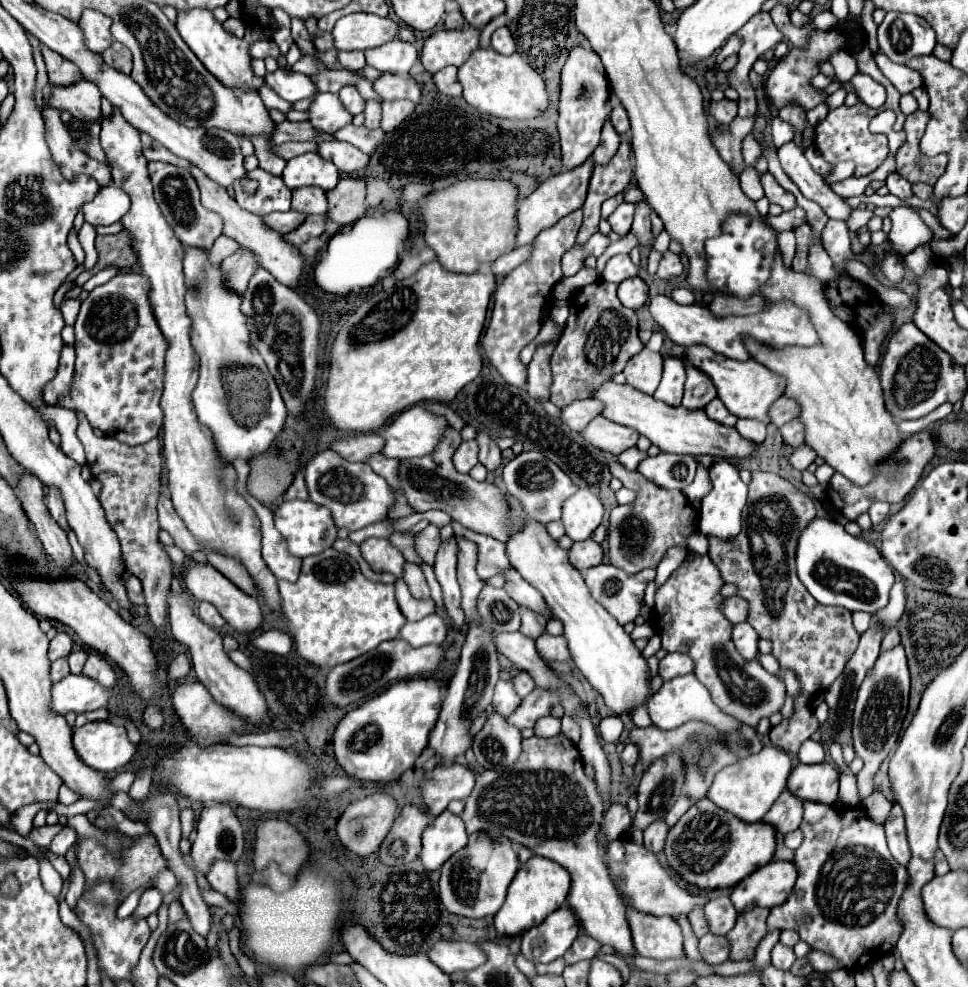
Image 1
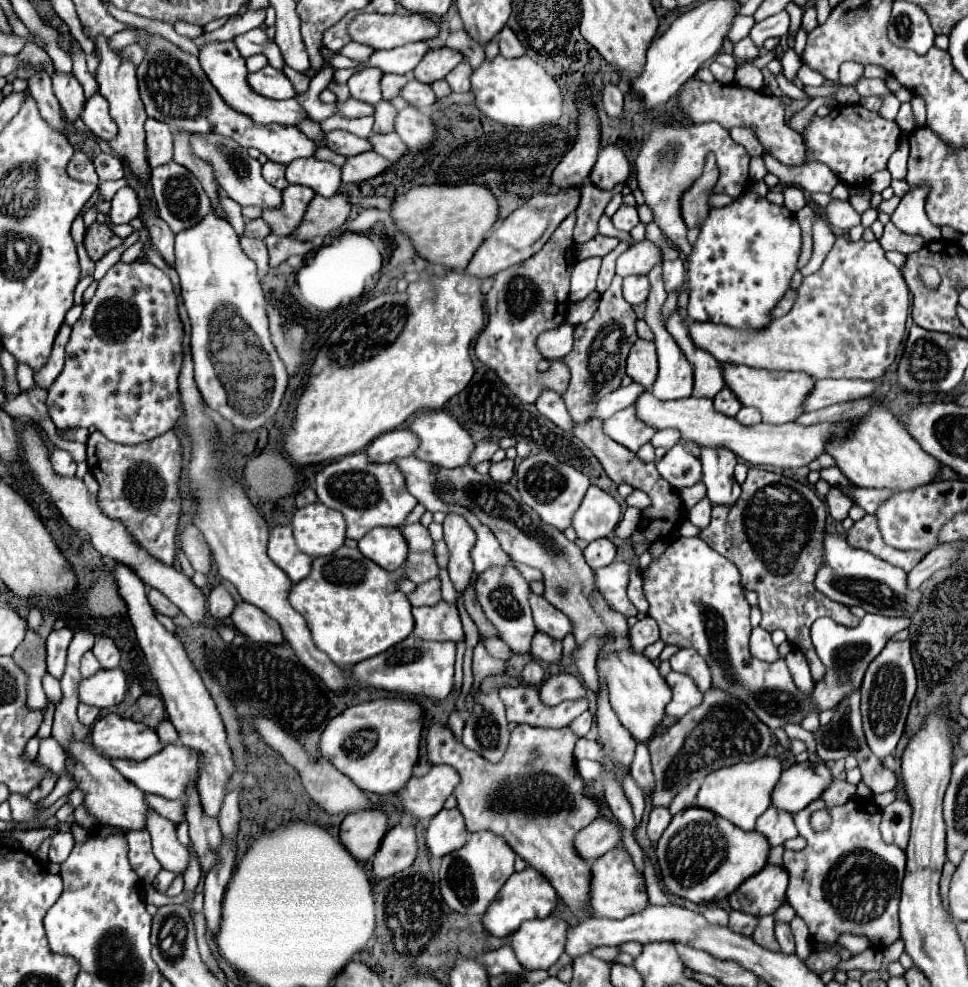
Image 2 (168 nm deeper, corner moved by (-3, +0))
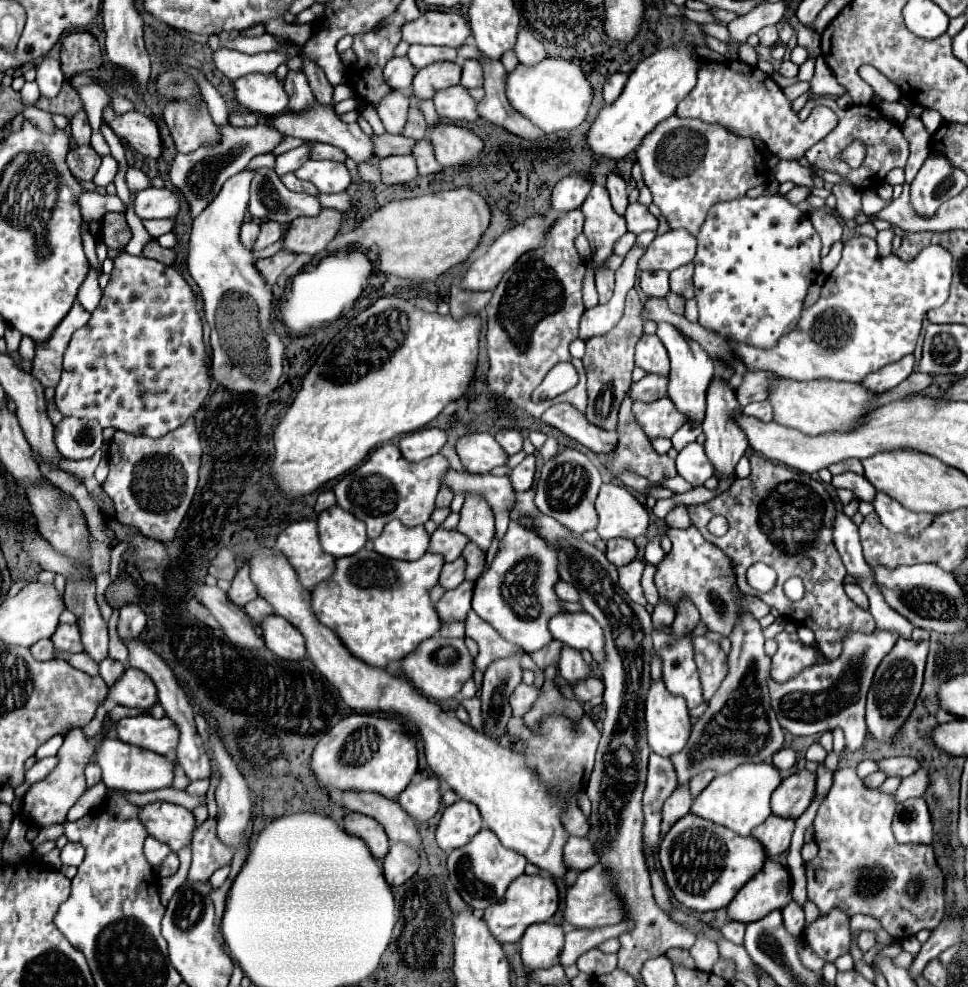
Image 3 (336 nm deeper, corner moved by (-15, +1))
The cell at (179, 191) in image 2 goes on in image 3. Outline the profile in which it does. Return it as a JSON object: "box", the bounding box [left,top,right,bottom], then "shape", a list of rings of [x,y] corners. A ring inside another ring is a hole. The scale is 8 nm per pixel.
{"box":[169,123,283,219],"shape":[[[259,123],[257,127],[225,125],[225,127],[221,127],[221,135],[223,135],[223,141],[215,149],[211,149],[211,151],[209,149],[197,149],[195,153],[189,153],[189,155],[177,153],[177,157],[171,165],[171,171],[169,171],[171,183],[187,199],[189,213],[193,219],[217,197],[219,189],[229,179],[229,175],[243,171],[255,155],[271,153],[275,149],[275,145],[283,139],[283,135],[279,131],[267,127],[265,123]]]}

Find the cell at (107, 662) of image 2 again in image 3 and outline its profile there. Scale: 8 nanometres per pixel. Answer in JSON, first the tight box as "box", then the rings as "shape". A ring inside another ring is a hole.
{"box":[117,605,145,643],"shape":[[[125,605],[119,611],[119,623],[117,623],[117,635],[123,643],[129,643],[131,639],[139,637],[139,633],[145,627],[145,613],[137,605]]]}

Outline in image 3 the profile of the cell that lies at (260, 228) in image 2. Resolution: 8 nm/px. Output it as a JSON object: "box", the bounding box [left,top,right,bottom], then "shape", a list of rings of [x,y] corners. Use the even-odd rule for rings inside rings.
{"box":[241,221,259,249],"shape":[[[249,221],[249,223],[241,225],[241,243],[245,247],[251,249],[257,237],[259,237],[259,223],[257,221]]]}

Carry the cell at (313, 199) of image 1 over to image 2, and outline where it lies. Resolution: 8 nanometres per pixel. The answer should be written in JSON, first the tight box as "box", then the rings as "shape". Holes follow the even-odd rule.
{"box":[261,186,315,236],"shape":[[[287,186],[283,190],[283,198],[285,198],[283,208],[267,210],[261,214],[261,218],[271,228],[271,234],[277,234],[277,236],[291,234],[301,224],[303,212],[313,196],[315,194],[307,186]]]}

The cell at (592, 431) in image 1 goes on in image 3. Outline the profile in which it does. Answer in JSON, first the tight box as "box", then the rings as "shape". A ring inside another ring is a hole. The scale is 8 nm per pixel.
{"box":[633,397,687,439],"shape":[[[667,397],[653,403],[635,401],[633,415],[649,439],[673,437],[673,433],[687,421],[687,417],[679,413]]]}

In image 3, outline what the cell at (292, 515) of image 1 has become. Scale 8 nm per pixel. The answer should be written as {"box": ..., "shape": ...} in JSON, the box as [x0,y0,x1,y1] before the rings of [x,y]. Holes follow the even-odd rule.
{"box":[317,507,365,557],"shape":[[[329,507],[317,517],[319,541],[325,553],[347,557],[357,553],[365,541],[365,523],[341,507]]]}

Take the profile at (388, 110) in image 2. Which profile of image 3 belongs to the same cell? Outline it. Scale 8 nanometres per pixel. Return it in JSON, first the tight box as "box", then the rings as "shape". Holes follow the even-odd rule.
{"box":[401,107,427,139],"shape":[[[411,107],[409,117],[407,117],[407,123],[405,123],[401,135],[411,137],[411,139],[423,139],[423,137],[425,137],[425,129],[427,129],[427,123],[425,123],[425,119],[423,119],[421,109]]]}

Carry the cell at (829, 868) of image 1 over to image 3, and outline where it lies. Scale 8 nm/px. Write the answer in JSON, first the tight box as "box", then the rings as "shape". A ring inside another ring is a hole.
{"box":[805,769,945,941],"shape":[[[837,769],[833,787],[829,789],[827,799],[821,803],[817,817],[813,821],[815,841],[819,845],[819,853],[815,859],[805,863],[807,871],[807,897],[813,901],[821,915],[827,915],[831,909],[841,909],[849,917],[855,913],[875,917],[883,929],[897,941],[905,937],[913,937],[921,929],[935,929],[937,923],[945,915],[945,899],[943,891],[943,875],[939,875],[939,867],[931,845],[901,845],[895,841],[891,833],[891,817],[895,813],[895,801],[891,795],[879,793],[877,789],[865,787],[865,783],[857,777],[855,769]],[[919,883],[917,893],[909,893],[909,885]]]}

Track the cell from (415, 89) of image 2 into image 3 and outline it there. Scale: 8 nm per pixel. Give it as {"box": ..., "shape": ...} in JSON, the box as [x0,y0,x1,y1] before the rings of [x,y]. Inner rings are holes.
{"box":[433,85,479,121],"shape":[[[461,85],[447,87],[447,91],[437,91],[433,95],[433,103],[441,117],[453,121],[475,121],[479,117],[475,111],[477,103],[467,95]]]}

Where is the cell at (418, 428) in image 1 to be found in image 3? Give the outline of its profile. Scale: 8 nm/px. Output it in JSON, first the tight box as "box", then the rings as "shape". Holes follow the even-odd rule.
{"box":[455,433,507,473],"shape":[[[467,433],[457,439],[455,451],[469,473],[489,473],[497,465],[505,465],[507,455],[489,433]]]}

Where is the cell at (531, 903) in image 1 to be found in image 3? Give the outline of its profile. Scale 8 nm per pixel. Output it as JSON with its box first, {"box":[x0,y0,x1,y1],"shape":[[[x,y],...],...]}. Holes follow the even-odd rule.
{"box":[483,875,559,943],"shape":[[[521,875],[515,881],[511,881],[505,893],[505,901],[501,899],[499,903],[493,903],[491,907],[485,909],[483,919],[499,943],[517,943],[529,925],[551,919],[557,909],[559,909],[559,891],[549,875]]]}

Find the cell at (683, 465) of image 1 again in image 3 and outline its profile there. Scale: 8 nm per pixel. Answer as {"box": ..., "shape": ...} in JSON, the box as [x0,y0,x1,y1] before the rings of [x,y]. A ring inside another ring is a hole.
{"box":[677,443,713,487],"shape":[[[689,443],[677,455],[677,473],[689,481],[693,487],[703,485],[709,477],[713,477],[713,467],[703,451],[703,445]]]}

